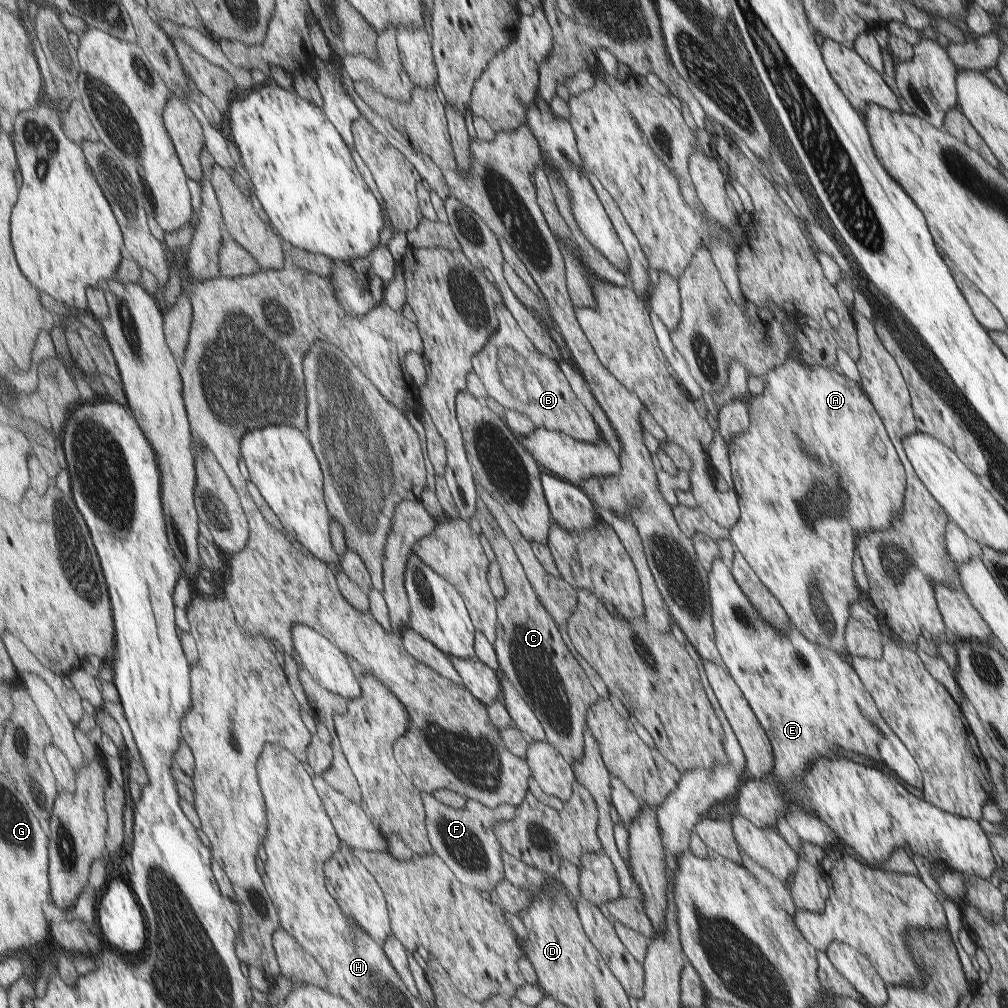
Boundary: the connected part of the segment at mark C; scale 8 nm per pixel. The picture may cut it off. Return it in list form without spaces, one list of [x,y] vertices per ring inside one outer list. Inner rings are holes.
[[[481,498],[475,518],[481,524],[482,534],[491,543],[507,590],[505,597],[498,599],[499,626],[494,644],[500,660],[500,673],[511,679],[535,711],[545,727],[547,741],[576,766],[585,756],[587,710],[599,700],[599,694],[569,650],[556,620],[538,597],[513,545]]]

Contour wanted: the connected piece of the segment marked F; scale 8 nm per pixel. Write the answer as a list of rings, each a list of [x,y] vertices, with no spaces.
[[[422,793],[427,818],[426,825],[434,852],[454,870],[455,876],[468,887],[483,892],[491,892],[502,880],[505,880],[501,846],[496,837],[494,826],[507,818],[517,816],[515,805],[503,803],[494,809],[485,803],[470,799],[464,809],[456,809],[443,804],[435,795]]]

